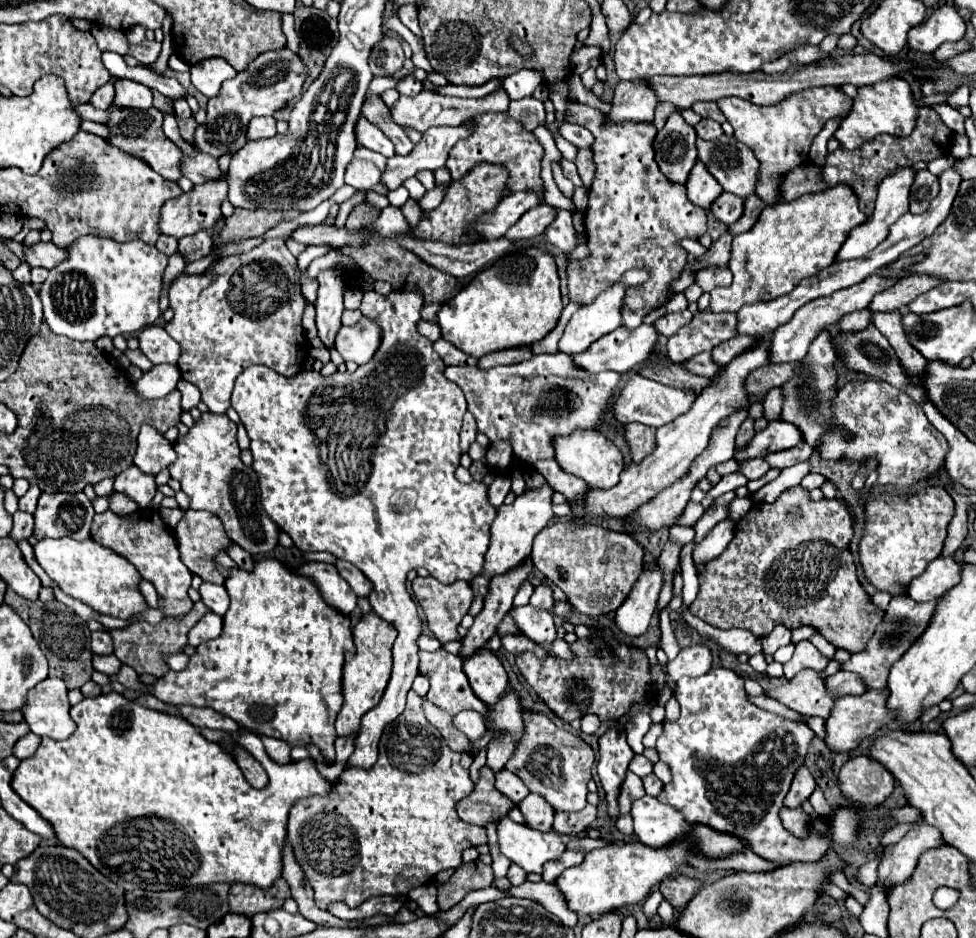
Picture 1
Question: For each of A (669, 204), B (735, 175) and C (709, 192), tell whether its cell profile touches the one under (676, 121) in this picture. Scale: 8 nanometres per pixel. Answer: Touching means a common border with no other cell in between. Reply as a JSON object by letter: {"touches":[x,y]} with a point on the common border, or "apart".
{"A":{"touches":[658,164]},"B":{"touches":[696,148]},"C":{"touches":[689,171]}}

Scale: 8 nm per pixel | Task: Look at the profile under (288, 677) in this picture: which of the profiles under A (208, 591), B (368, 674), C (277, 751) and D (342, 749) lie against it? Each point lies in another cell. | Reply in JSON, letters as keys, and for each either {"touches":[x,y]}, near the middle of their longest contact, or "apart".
{"A":{"touches":[228,597]},"B":{"touches":[341,682]},"C":{"touches":[277,738]},"D":{"touches":[334,748]}}

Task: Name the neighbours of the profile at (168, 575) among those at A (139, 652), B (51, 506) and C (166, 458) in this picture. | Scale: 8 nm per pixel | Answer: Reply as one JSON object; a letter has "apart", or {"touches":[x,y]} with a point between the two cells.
{"A":{"touches":[182,614]},"B":{"touches":[91,525]},"C":"apart"}

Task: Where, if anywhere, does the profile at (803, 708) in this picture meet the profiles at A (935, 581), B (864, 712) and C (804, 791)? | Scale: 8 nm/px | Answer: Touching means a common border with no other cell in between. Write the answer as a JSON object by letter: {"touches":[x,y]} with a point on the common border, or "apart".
{"A":"apart","B":{"touches":[832,708]},"C":"apart"}

